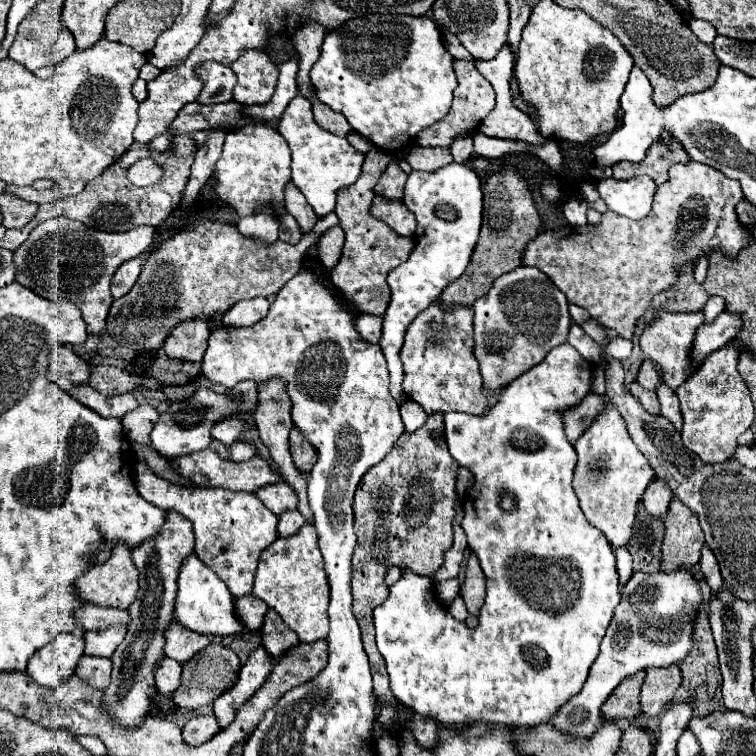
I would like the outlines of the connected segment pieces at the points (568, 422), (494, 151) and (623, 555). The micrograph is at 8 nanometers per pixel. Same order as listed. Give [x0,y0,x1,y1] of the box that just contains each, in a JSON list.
[[562,392,602,442],[474,132,526,158],[614,546,632,586]]

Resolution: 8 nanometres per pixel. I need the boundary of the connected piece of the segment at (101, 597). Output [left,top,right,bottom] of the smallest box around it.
[76,546,138,608]

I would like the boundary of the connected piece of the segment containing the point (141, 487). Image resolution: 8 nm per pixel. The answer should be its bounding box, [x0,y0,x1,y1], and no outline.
[134,462,278,598]

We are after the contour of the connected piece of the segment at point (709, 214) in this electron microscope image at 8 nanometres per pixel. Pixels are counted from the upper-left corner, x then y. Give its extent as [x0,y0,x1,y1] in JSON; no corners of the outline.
[524,162,750,338]

